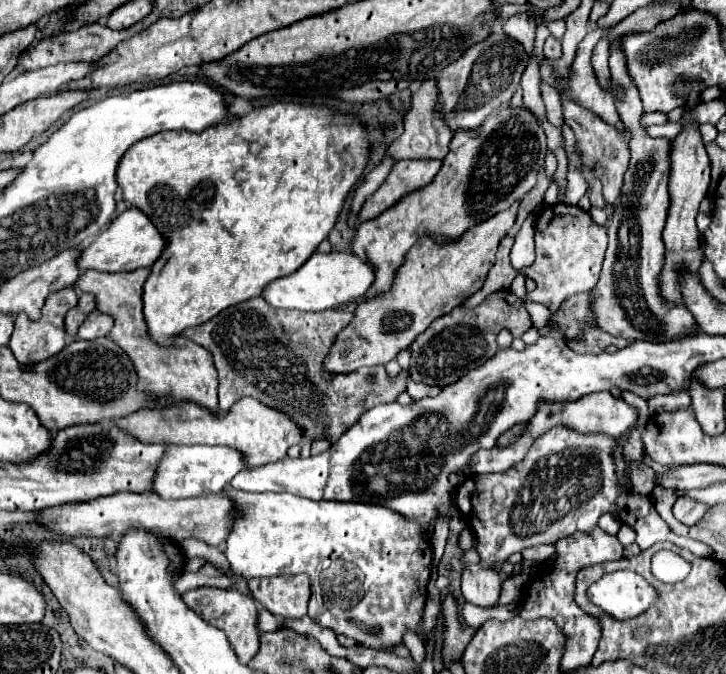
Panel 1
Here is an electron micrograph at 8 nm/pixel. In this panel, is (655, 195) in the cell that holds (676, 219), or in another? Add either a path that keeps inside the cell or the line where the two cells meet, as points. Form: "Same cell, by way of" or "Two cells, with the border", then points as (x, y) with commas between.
Two cells, with the border (671, 142), (668, 183), (669, 211), (662, 233), (665, 247), (665, 265), (660, 277), (661, 292), (665, 298)

